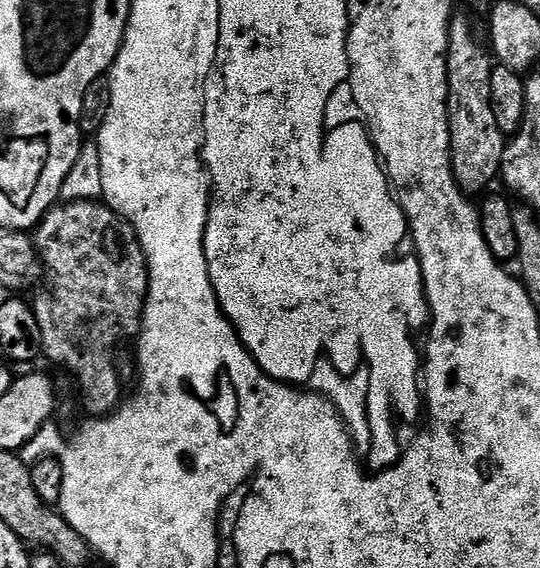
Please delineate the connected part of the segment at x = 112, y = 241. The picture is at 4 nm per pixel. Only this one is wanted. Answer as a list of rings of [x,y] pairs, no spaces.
[[[104,201],[96,202],[66,202],[54,205],[53,209],[37,223],[35,227],[35,249],[40,257],[43,270],[43,283],[45,287],[31,298],[31,305],[35,312],[35,320],[39,320],[39,336],[41,337],[41,354],[49,357],[57,366],[62,366],[71,377],[77,381],[77,386],[81,389],[81,402],[85,405],[86,415],[93,418],[103,418],[107,414],[113,413],[123,401],[121,386],[123,380],[117,371],[117,359],[120,348],[124,342],[132,343],[140,335],[141,321],[145,315],[145,301],[149,295],[149,263],[145,261],[145,253],[137,239],[135,228],[125,218],[121,218],[111,207],[105,205]]]

